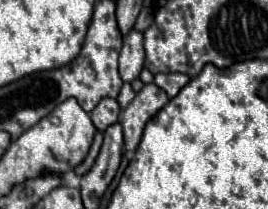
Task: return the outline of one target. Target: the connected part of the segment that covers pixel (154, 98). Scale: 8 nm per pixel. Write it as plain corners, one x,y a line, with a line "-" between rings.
155,83
143,85
143,89
135,95
135,99
129,103
129,107
121,113
121,125
123,125
123,137
125,137
125,149
135,151
145,123
169,103
169,97
163,89
159,89

